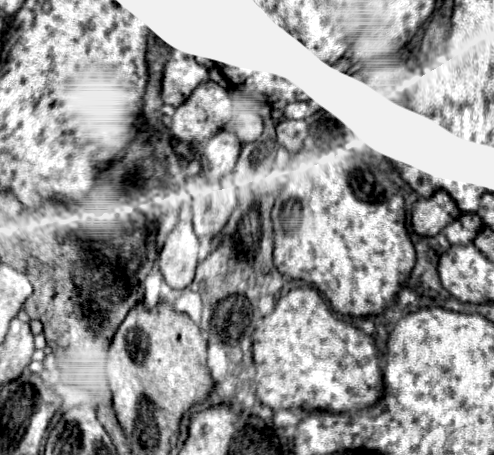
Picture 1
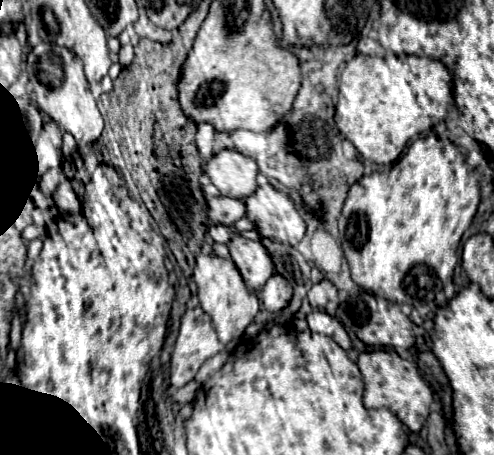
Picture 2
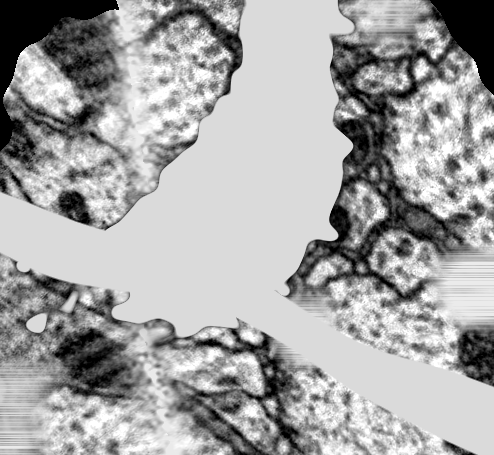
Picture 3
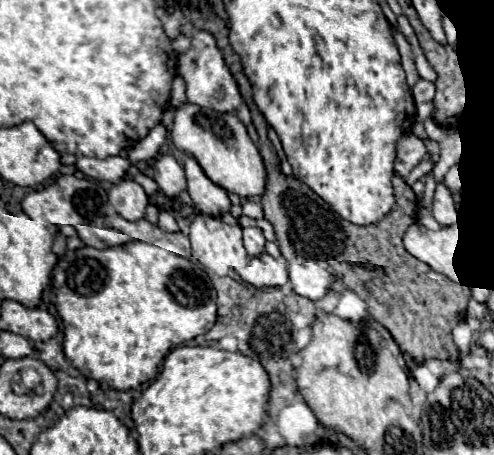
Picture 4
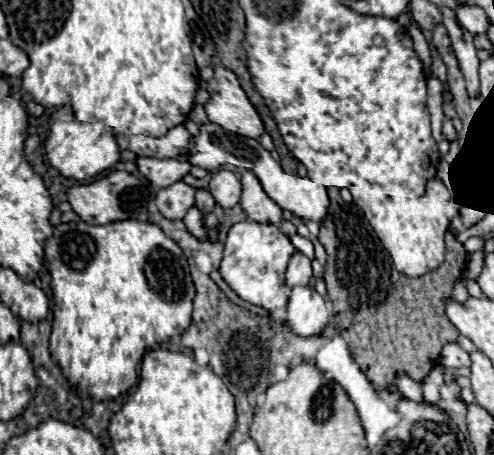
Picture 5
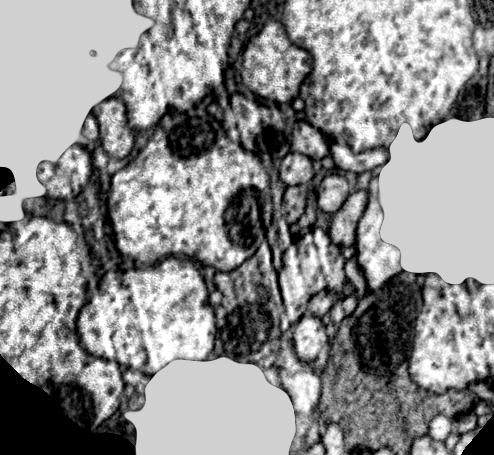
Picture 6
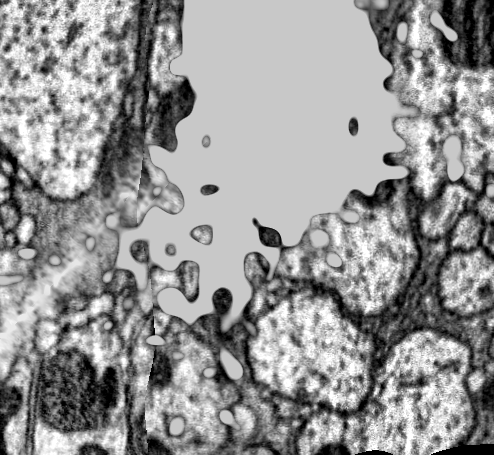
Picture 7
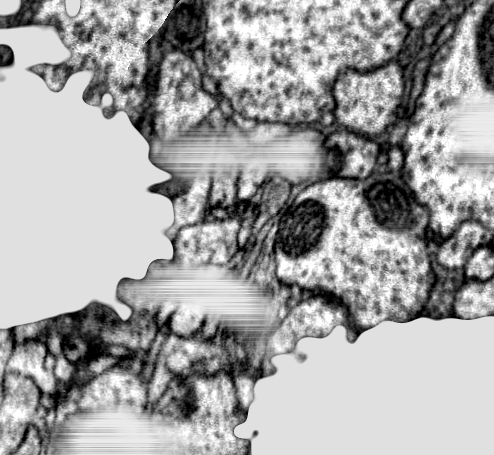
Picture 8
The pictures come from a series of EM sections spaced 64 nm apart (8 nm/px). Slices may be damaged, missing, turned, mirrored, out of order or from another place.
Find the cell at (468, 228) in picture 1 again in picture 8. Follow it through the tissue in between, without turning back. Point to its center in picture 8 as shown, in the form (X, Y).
(482, 265)

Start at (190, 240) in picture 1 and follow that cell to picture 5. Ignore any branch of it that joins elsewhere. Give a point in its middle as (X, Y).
(308, 312)

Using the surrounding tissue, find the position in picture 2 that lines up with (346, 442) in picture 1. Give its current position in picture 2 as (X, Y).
(423, 29)

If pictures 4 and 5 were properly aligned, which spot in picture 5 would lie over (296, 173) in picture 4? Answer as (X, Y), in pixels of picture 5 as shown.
(353, 199)

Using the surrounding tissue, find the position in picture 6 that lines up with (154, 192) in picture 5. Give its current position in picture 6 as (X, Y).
(287, 147)

